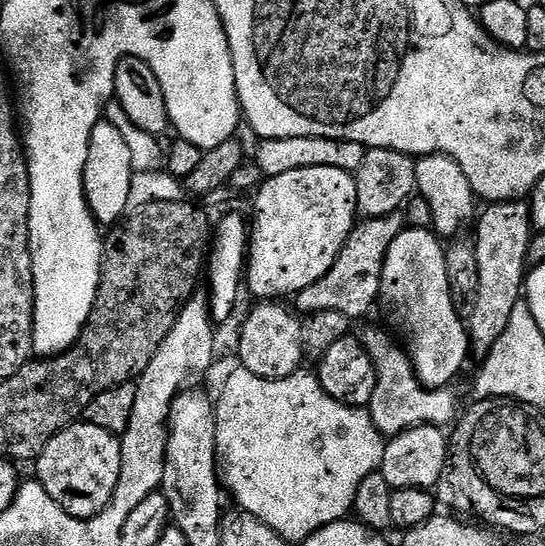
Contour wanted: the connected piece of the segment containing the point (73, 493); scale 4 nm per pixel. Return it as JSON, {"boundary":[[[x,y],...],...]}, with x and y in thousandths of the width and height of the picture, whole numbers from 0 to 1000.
{"boundary":[[[145,771],[125,786],[103,793],[103,800],[88,808],[77,835],[66,842],[66,855],[70,855],[68,883],[75,885],[88,910],[103,918],[103,925],[116,929],[136,951],[167,951],[182,943],[209,914],[213,888],[224,864],[224,808],[218,799],[198,793],[198,786],[183,786],[183,778]]]}

